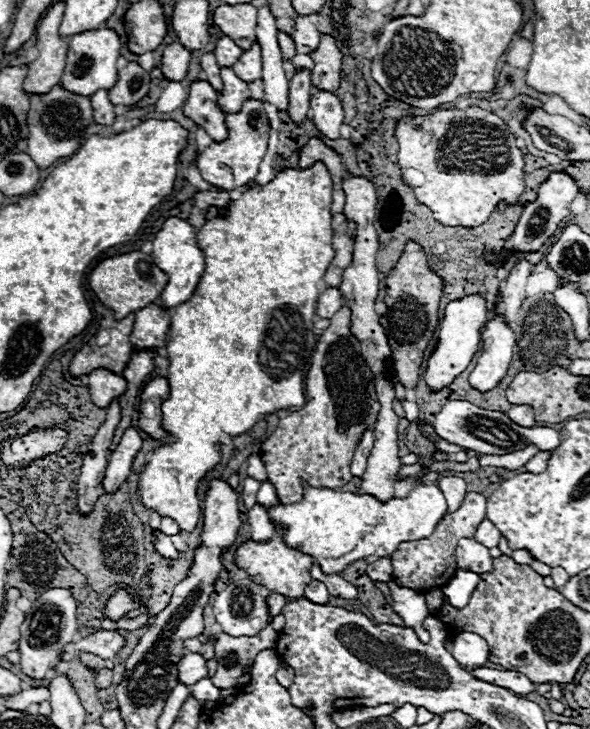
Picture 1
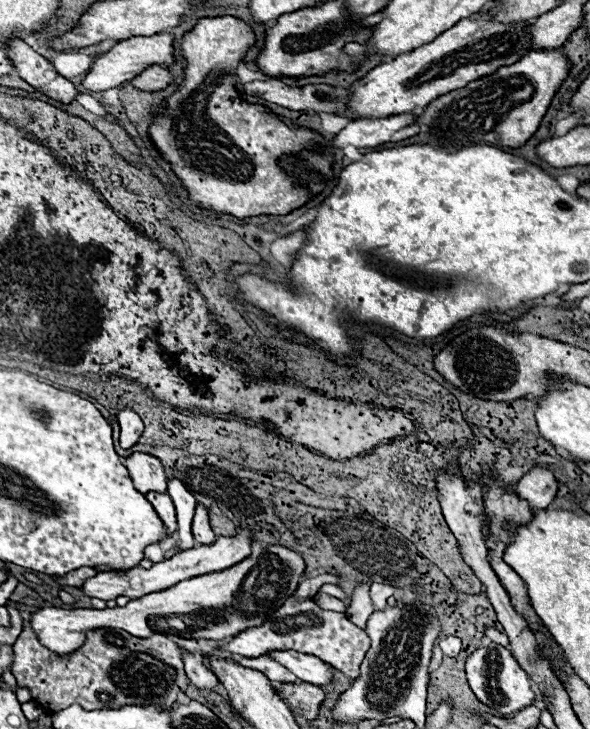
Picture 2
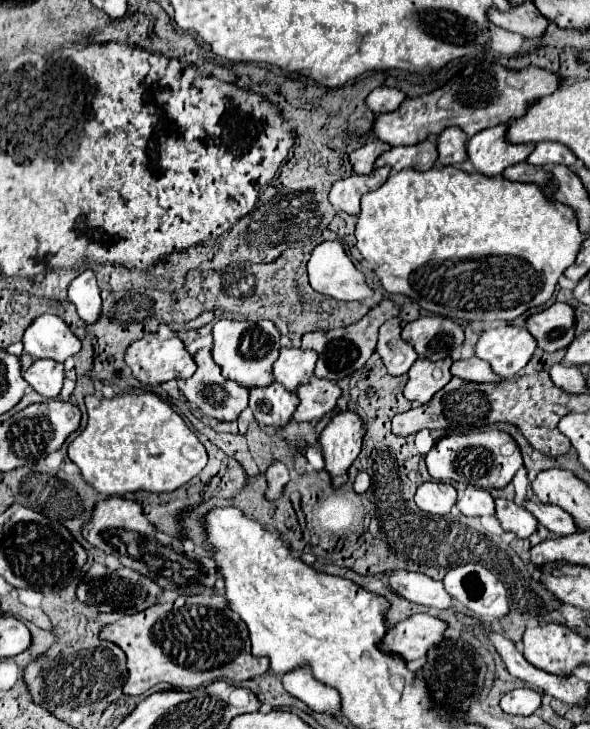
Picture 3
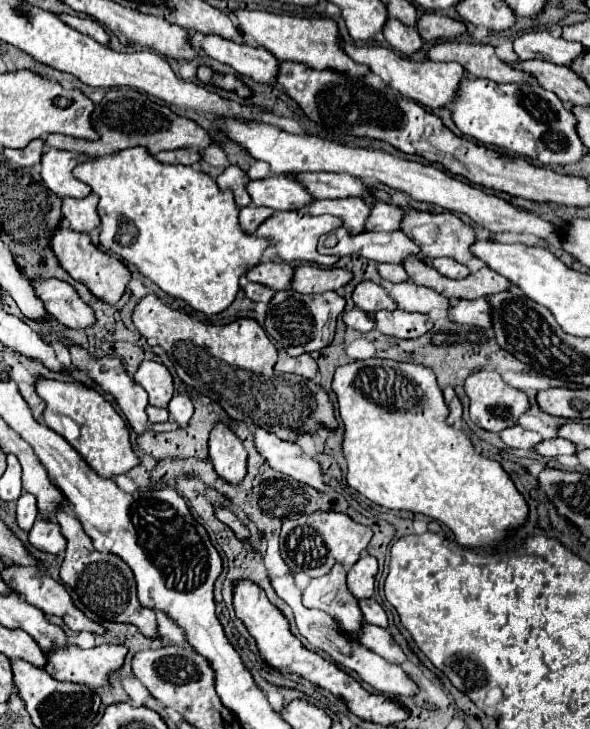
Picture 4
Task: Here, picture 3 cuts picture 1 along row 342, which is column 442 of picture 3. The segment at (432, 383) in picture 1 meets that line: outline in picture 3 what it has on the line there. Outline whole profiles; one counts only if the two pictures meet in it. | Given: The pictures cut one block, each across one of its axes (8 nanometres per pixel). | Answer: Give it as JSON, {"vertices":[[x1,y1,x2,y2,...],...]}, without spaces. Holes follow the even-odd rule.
{"vertices":[[502,430,470,432,470,434,448,434,432,446,426,454,428,472,432,478,442,482,464,482,482,488,504,488,512,482,516,470,522,466,522,455,515,440]]}

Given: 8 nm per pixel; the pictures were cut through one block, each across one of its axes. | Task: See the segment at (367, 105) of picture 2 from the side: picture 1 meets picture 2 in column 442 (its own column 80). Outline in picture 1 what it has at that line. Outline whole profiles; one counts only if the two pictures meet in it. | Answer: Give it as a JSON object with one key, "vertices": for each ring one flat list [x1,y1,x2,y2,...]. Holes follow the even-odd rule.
{"vertices":[[96,28,70,36,70,48,66,54,66,68,62,76,62,86,68,92,92,96,96,90,110,90,118,80,118,56,120,56,120,36,112,28]]}

